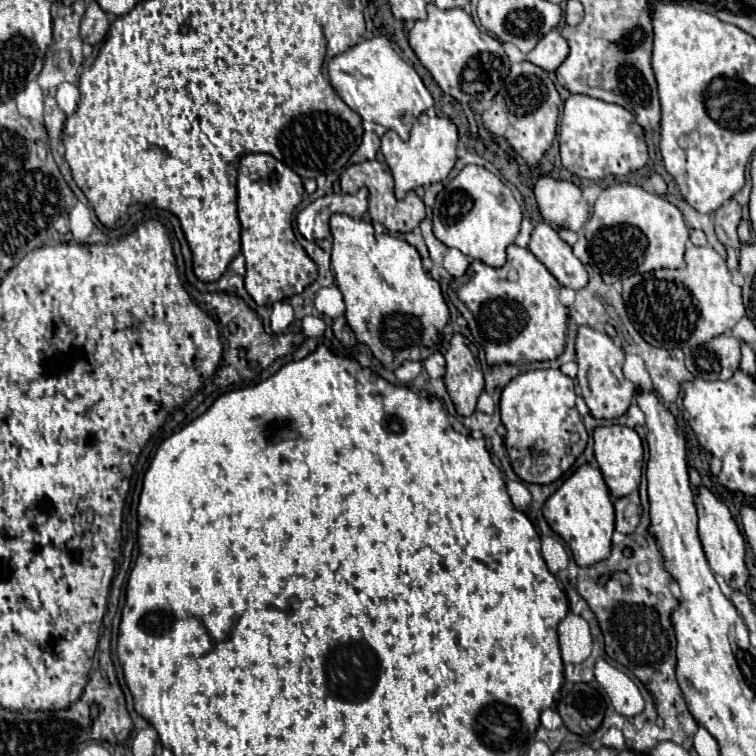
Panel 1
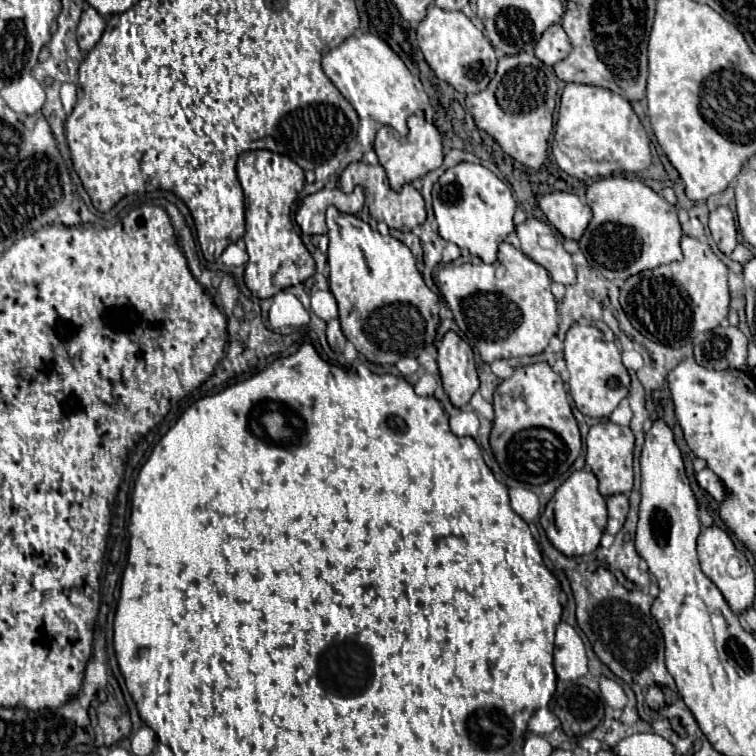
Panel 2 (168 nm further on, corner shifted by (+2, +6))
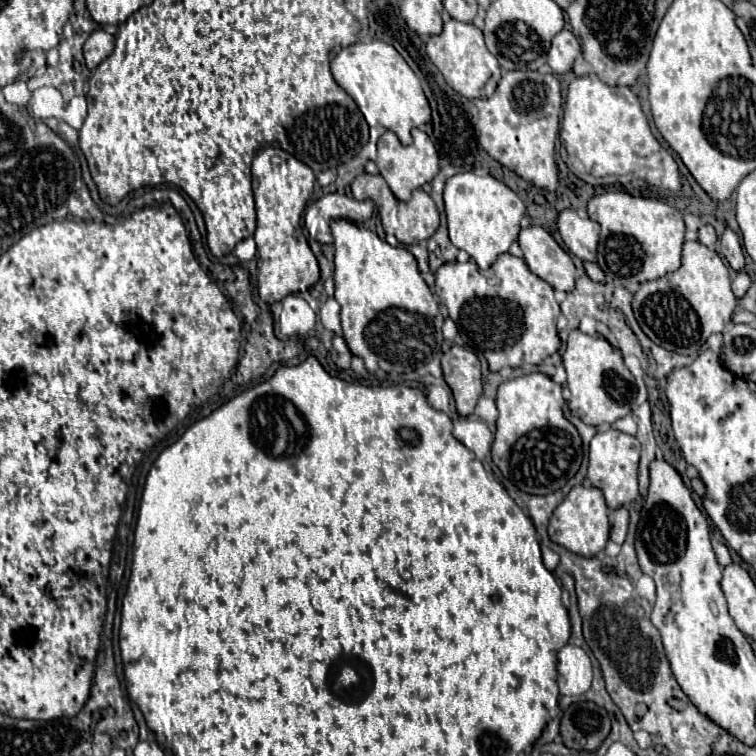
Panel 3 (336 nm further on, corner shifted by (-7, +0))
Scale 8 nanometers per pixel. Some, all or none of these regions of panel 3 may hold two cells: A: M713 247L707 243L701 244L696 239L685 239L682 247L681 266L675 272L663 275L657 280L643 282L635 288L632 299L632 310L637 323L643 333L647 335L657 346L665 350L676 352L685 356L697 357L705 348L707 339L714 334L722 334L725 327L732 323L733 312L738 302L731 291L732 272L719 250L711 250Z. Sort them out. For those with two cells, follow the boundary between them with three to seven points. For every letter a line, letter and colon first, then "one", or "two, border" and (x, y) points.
A: one

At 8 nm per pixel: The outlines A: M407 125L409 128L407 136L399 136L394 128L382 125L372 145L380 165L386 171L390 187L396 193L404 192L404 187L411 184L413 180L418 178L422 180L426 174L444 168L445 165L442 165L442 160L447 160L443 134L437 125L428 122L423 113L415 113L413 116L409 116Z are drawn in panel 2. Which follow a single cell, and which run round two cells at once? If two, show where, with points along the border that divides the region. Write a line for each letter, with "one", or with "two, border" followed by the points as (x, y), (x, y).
A: one

